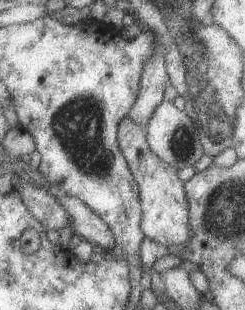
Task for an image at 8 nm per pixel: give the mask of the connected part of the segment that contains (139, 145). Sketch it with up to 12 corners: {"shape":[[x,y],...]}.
{"shape":[[128,114],[120,146],[140,186],[141,230],[169,249],[188,242],[188,202],[173,166]]}

